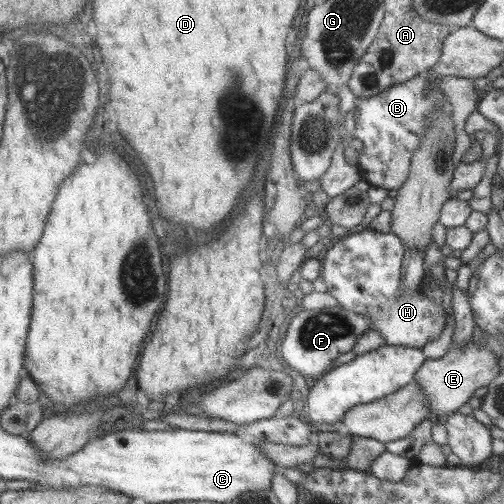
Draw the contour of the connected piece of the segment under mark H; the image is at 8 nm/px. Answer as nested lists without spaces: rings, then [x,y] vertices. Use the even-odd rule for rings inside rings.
[[[358,228],[326,247],[319,278],[326,284],[326,291],[337,299],[339,307],[369,317],[370,328],[377,329],[387,344],[421,349],[425,343],[437,339],[445,324],[445,313],[440,304],[435,304],[420,290],[404,292],[400,288],[400,264],[404,251],[403,243],[395,234]]]

